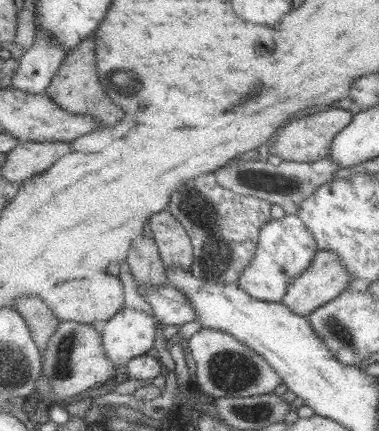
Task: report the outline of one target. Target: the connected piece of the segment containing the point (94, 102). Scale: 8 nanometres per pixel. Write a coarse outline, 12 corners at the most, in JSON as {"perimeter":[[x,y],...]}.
{"perimeter":[[92,35],[70,51],[46,92],[99,129],[125,115],[106,91]]}

